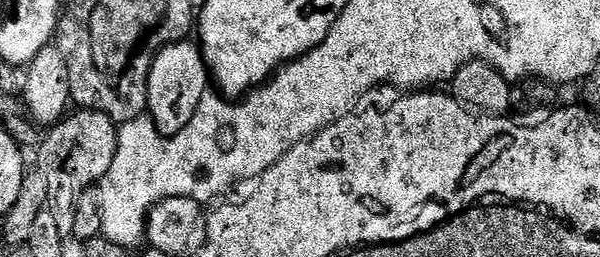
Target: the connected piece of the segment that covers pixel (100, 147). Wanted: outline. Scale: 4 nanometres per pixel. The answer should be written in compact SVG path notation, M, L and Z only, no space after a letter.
M75 110L62 119L46 134L47 141L43 144L43 153L40 154L38 162L49 182L48 201L56 209L67 208L74 202L75 196L79 196L87 187L98 185L103 175L109 170L109 166L115 157L115 142L117 139L117 126L105 114L100 112L88 112L86 110Z

